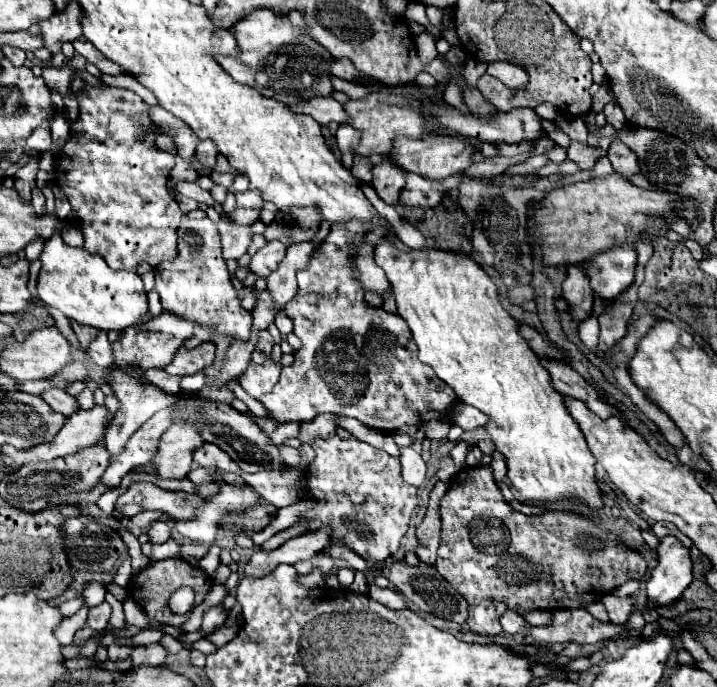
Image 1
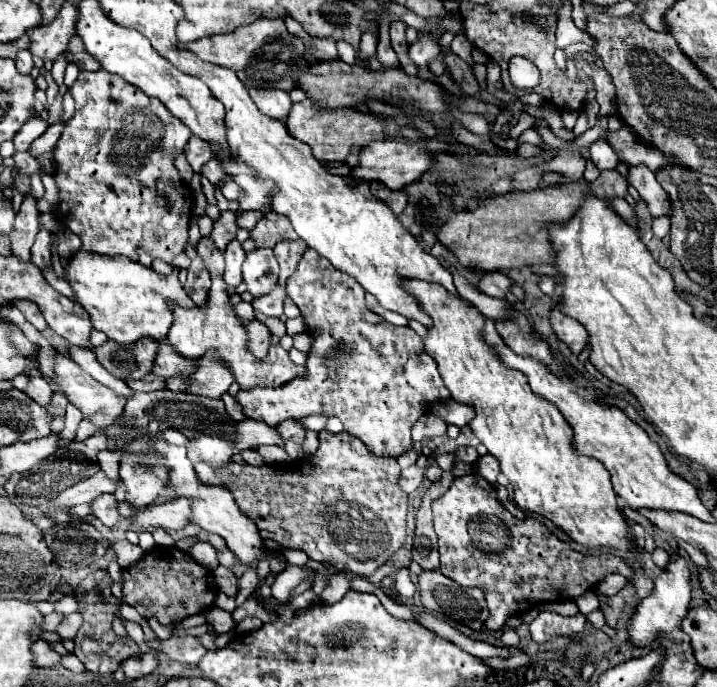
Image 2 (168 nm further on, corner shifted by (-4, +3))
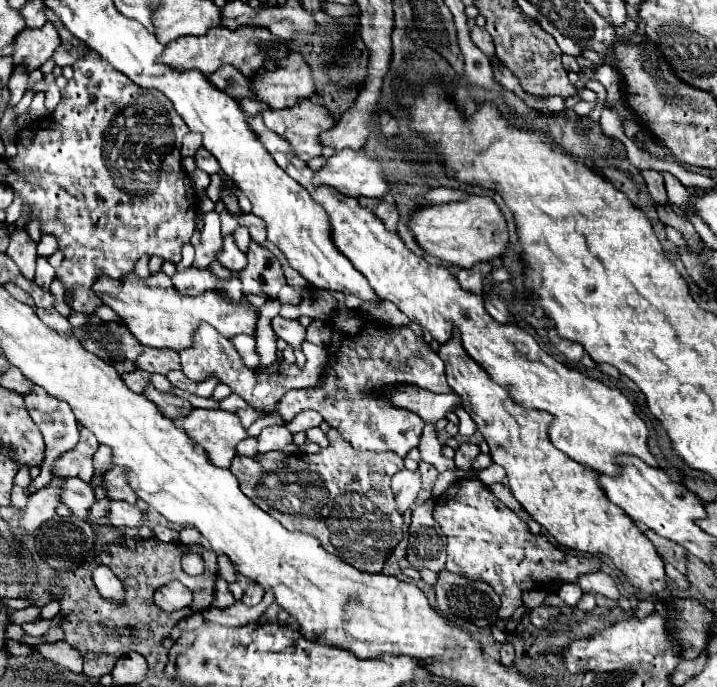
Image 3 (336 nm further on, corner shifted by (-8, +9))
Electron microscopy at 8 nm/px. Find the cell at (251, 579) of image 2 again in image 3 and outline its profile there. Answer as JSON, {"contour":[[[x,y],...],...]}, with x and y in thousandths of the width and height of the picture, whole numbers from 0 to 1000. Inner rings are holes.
{"contour":[[[349,846],[346,849],[346,854],[343,854],[343,860],[340,860],[340,869],[338,869],[338,878],[340,881],[360,881],[363,875],[365,875],[365,869],[368,869],[368,857],[360,852],[360,849],[354,849],[354,846]]]}

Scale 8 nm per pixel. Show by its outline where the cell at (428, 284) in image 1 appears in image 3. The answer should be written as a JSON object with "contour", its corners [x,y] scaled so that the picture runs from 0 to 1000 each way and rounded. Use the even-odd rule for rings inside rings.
{"contour":[[[639,479],[630,482],[628,496],[614,502],[611,517],[622,528],[625,560],[642,575],[644,592],[683,648],[689,674],[706,683],[714,721],[742,750],[742,755],[748,755],[778,793],[812,805],[848,808],[887,854],[907,863],[926,860],[926,820],[918,811],[909,787],[868,741],[859,741],[859,735],[848,729],[837,709],[831,683],[798,671],[770,648],[764,622],[773,607],[762,598],[722,590],[714,581],[711,566],[686,555],[675,534],[647,511]]]}

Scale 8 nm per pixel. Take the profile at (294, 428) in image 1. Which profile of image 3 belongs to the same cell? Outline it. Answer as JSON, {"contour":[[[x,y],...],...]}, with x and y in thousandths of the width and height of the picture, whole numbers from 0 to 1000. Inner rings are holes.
{"contour":[[[271,595],[268,604],[251,610],[248,619],[287,656],[293,674],[312,683],[321,683],[329,665],[329,648],[346,639],[346,627],[335,610],[310,595]]]}

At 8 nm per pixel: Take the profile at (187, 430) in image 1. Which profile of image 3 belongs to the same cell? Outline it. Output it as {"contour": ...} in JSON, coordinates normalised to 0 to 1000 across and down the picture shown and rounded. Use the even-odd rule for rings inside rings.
{"contour":[[[151,686],[145,691],[145,703],[142,703],[148,712],[151,712],[151,723],[156,726],[173,726],[179,732],[190,732],[192,723],[190,718],[184,718],[181,706],[176,697],[162,697],[162,686]]]}

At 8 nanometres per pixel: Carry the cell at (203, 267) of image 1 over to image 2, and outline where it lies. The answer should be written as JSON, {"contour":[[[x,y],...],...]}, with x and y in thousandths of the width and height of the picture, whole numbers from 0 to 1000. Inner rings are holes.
{"contour":[[[290,345],[279,348],[276,354],[276,371],[285,377],[293,403],[296,403],[296,421],[287,447],[279,447],[282,453],[268,453],[259,447],[243,447],[243,470],[234,485],[234,499],[248,511],[248,517],[257,517],[257,523],[276,525],[290,511],[301,511],[301,520],[315,528],[315,534],[326,543],[326,555],[335,560],[335,566],[346,569],[354,563],[391,563],[418,546],[424,546],[427,534],[416,534],[404,525],[402,512],[392,502],[378,504],[368,525],[354,523],[354,517],[343,508],[343,479],[340,470],[324,456],[324,444],[315,429],[315,412],[310,406],[312,394],[312,368],[304,365]]]}

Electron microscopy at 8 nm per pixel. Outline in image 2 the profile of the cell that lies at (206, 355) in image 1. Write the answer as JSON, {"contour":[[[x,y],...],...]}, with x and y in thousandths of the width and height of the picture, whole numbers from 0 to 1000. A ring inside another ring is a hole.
{"contour":[[[226,499],[220,505],[218,523],[215,523],[215,543],[220,549],[262,549],[273,540],[273,525],[262,525],[257,520],[251,520],[234,499]]]}

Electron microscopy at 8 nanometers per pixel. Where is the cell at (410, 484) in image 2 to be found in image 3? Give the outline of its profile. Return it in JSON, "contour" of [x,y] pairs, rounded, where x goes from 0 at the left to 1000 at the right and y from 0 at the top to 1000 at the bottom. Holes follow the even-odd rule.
{"contour":[[[561,683],[547,694],[547,715],[550,715],[558,747],[566,747],[580,732],[586,712],[589,712],[589,697],[583,686]]]}

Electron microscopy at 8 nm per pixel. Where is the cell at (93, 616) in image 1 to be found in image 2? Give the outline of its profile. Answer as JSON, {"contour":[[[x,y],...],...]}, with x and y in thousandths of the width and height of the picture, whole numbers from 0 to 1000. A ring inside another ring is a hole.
{"contour":[[[100,892],[100,895],[86,898],[84,910],[78,913],[78,921],[81,921],[86,930],[103,930],[106,918],[112,916],[112,910],[114,910],[114,895],[112,895],[112,892]]]}

